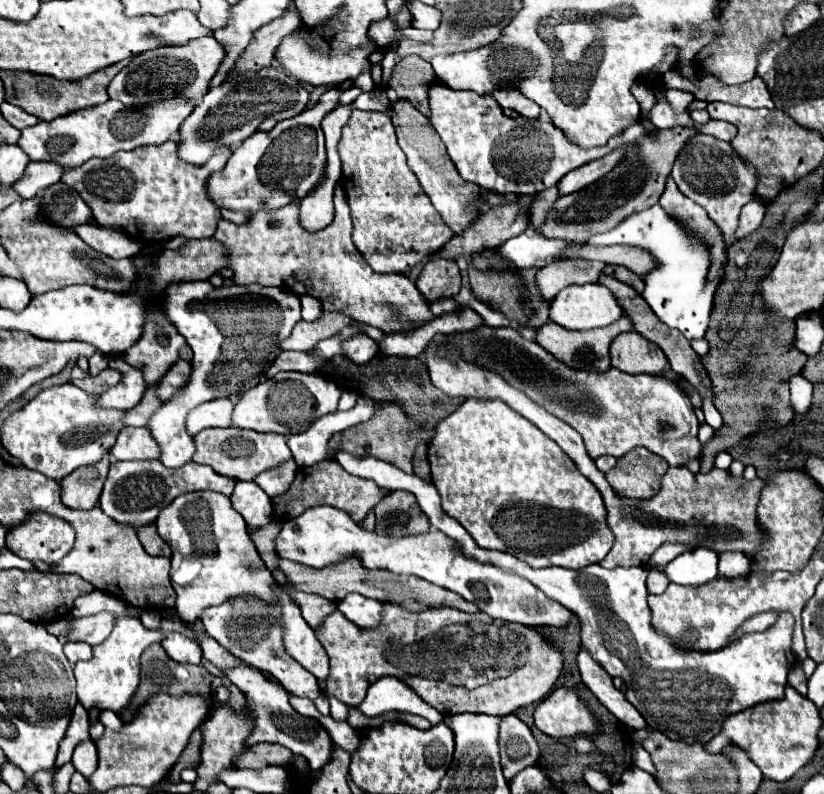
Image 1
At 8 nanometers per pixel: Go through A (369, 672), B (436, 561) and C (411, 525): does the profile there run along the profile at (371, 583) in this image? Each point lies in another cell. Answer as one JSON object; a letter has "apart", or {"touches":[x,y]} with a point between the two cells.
{"A":{"touches":[429,607]},"B":{"touches":[385,570]},"C":"apart"}

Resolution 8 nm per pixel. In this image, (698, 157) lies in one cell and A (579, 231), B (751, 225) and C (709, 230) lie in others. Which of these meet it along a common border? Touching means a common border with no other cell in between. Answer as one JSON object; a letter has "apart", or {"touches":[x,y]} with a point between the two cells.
{"A":{"touches":[678,153]},"B":{"touches":[739,215]},"C":{"touches":[699,205]}}

